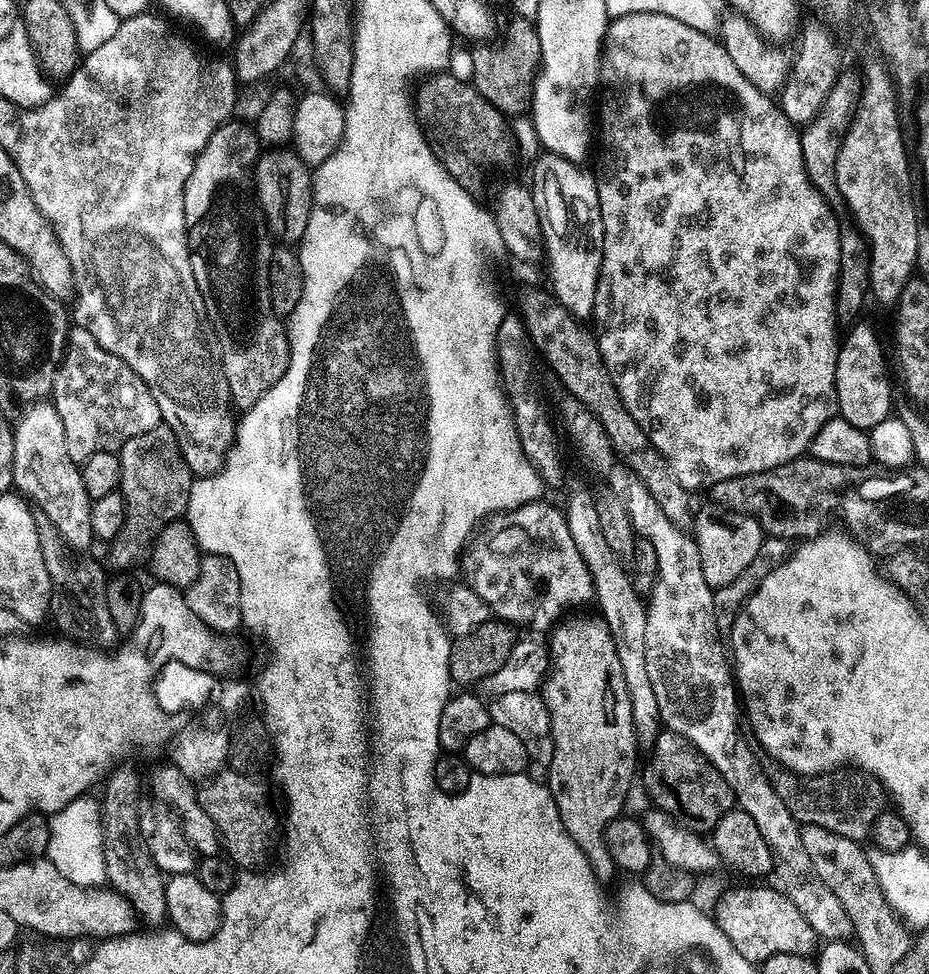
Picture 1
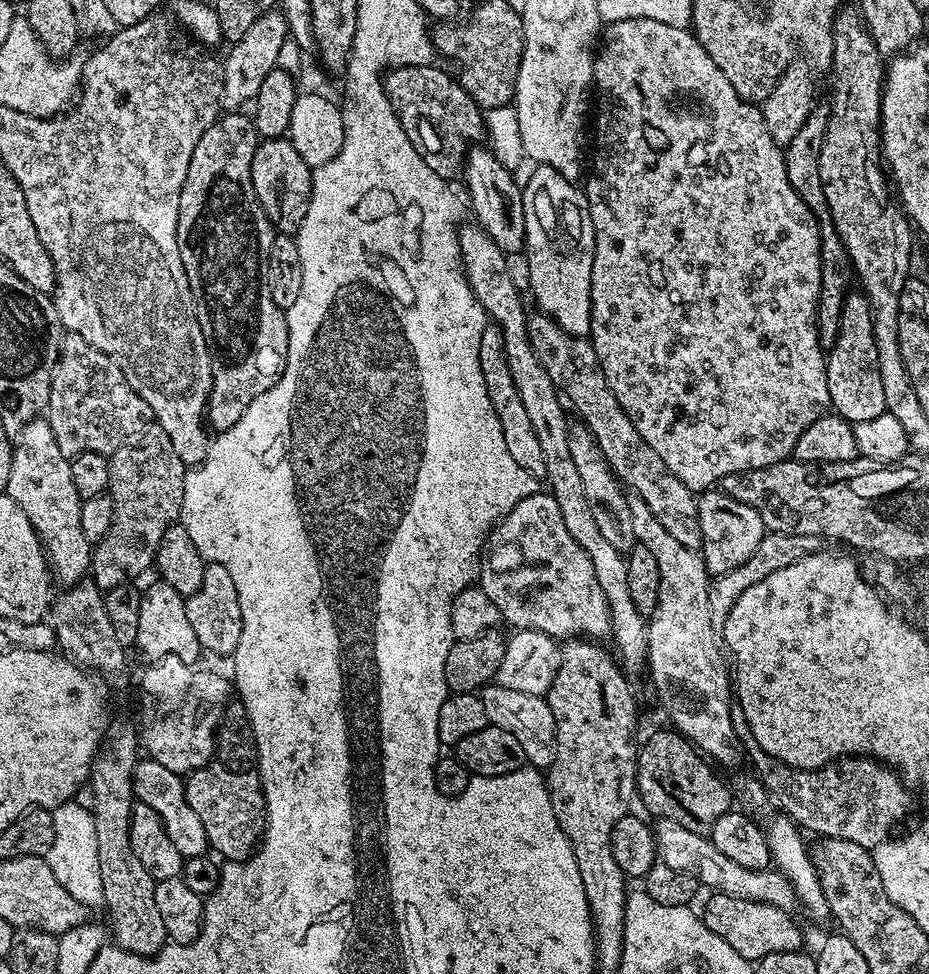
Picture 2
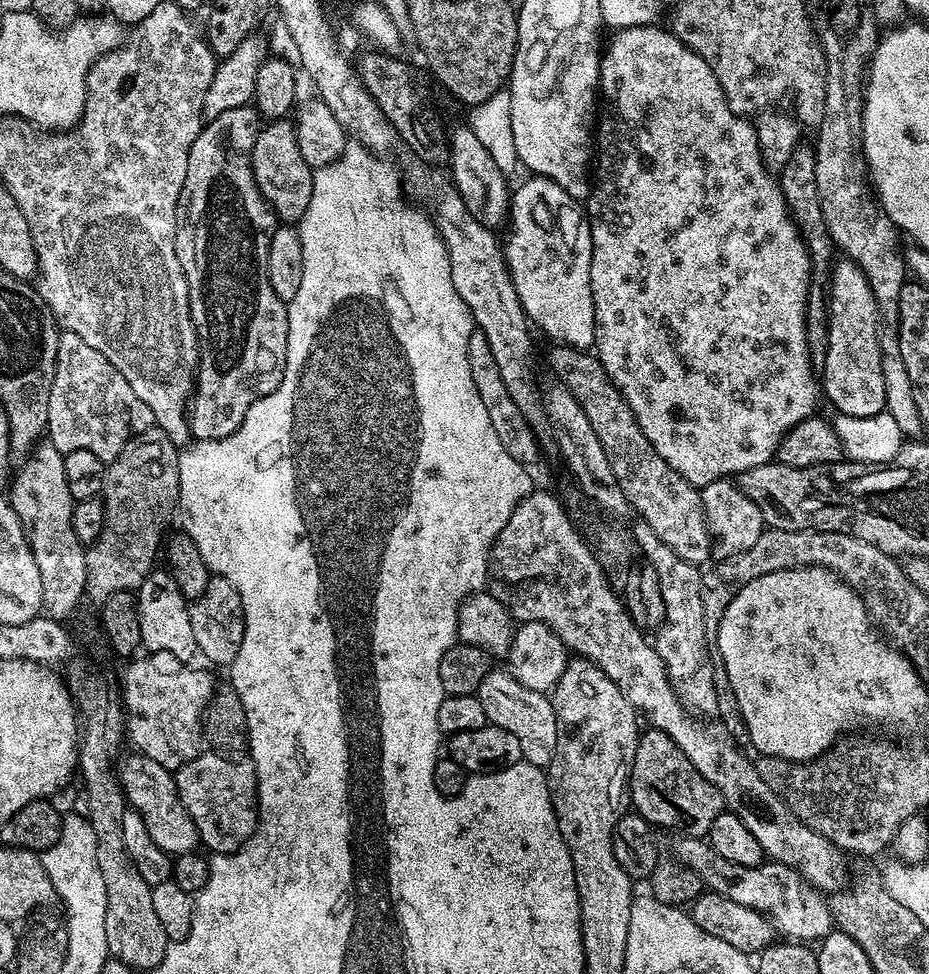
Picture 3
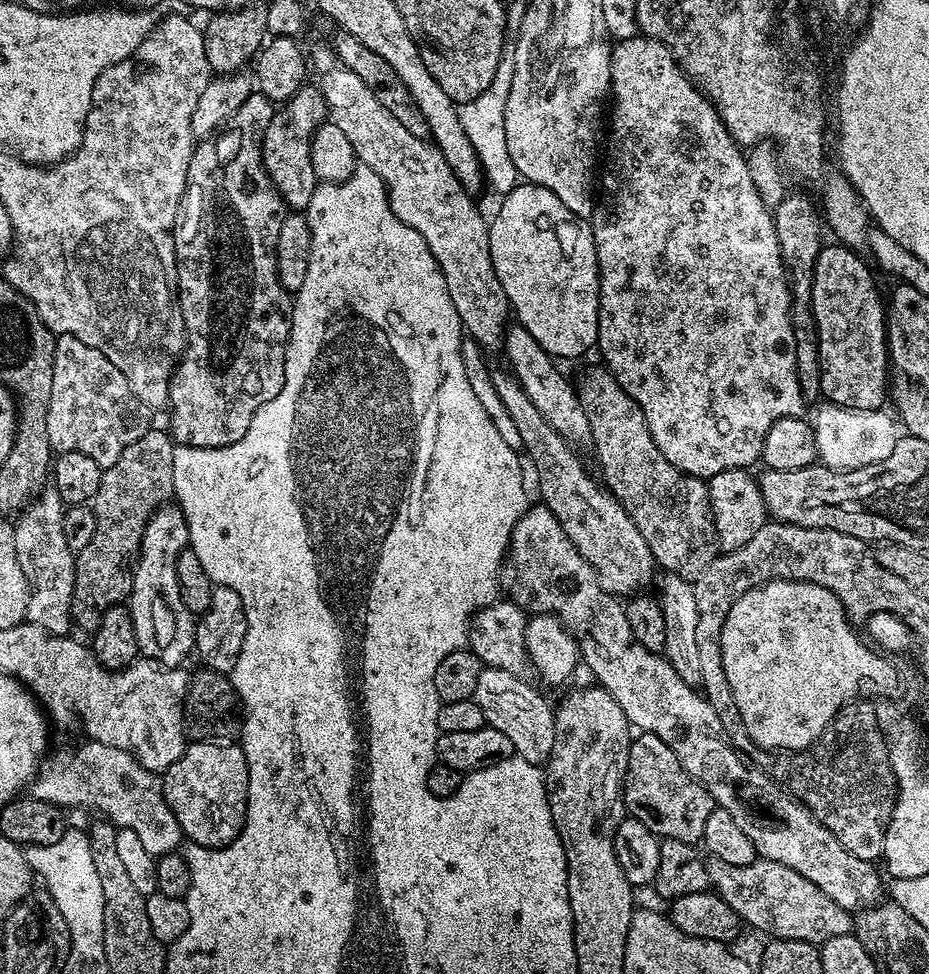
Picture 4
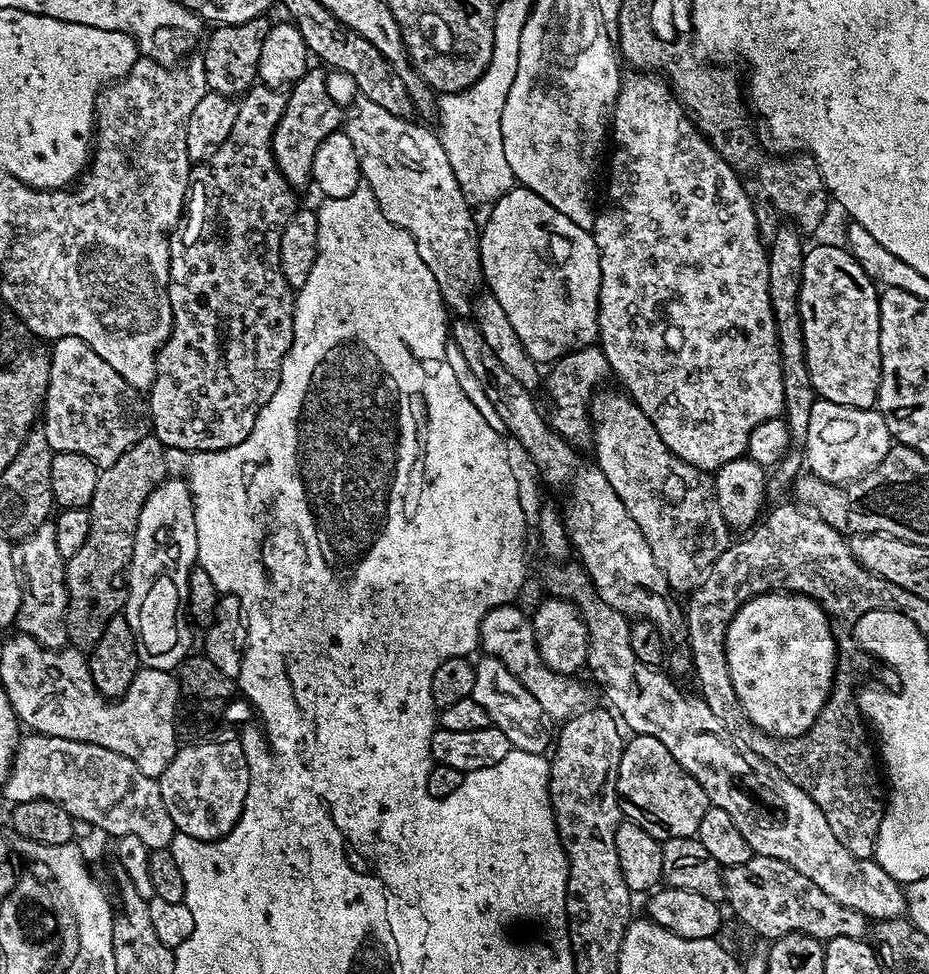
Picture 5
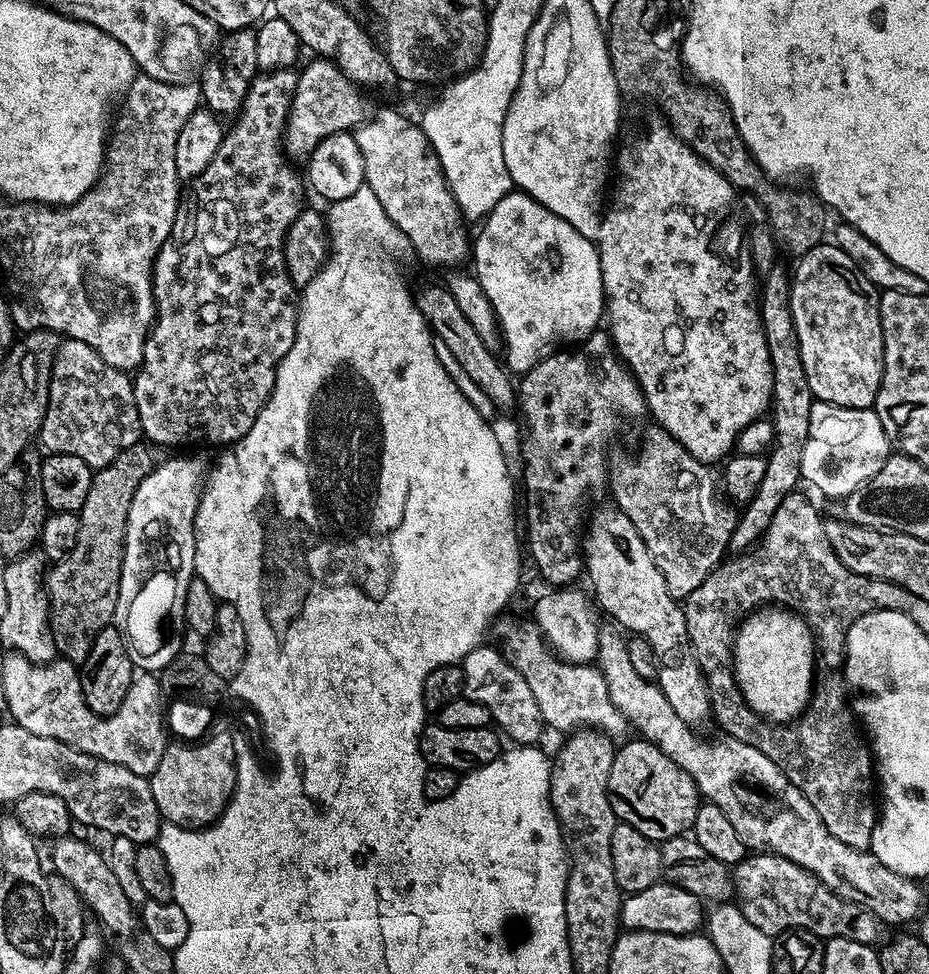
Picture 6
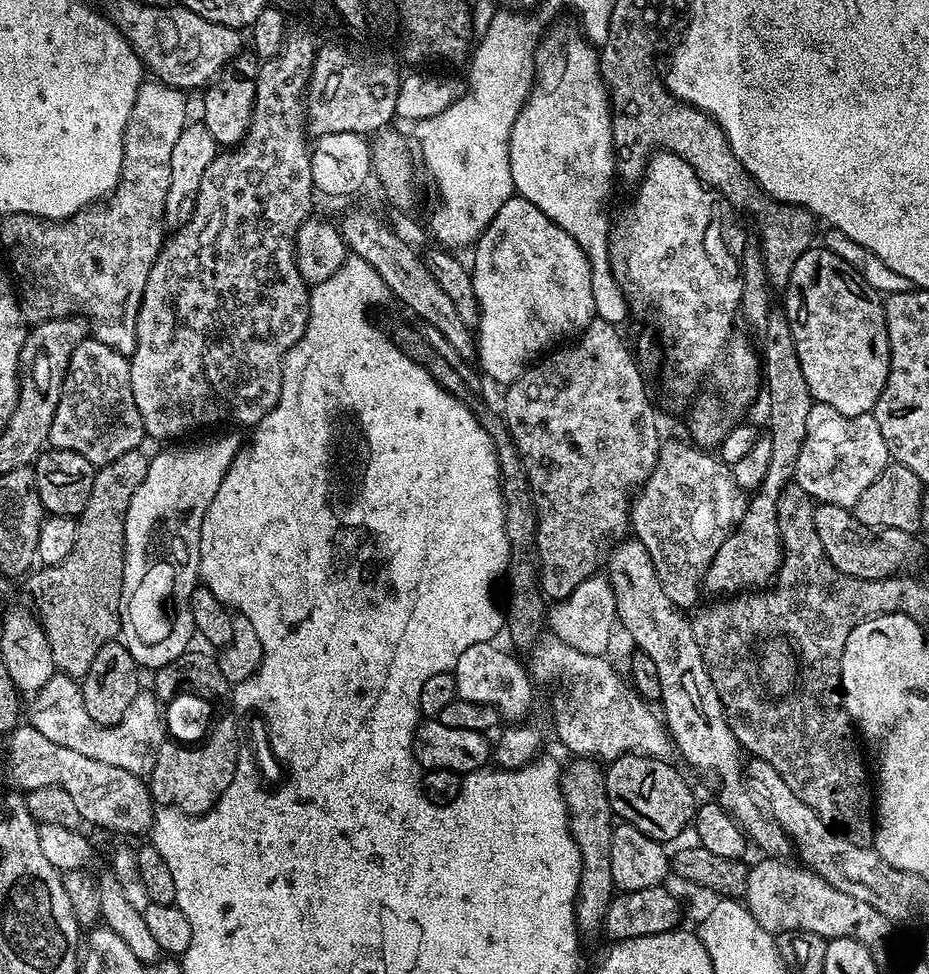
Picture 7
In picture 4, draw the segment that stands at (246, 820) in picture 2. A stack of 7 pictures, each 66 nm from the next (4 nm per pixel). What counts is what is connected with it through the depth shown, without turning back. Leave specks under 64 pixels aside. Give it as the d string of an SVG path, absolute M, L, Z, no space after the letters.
M192 742L185 747L182 758L162 774L165 800L174 812L183 835L193 844L204 848L222 848L244 829L244 815L248 809L248 763L239 743Z

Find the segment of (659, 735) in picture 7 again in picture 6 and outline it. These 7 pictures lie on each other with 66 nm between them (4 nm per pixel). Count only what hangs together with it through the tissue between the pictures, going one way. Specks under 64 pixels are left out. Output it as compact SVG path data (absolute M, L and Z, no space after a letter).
M501 615L495 621L494 636L496 632L500 639L498 647L510 666L514 666L514 670L518 670L518 674L526 678L526 686L530 686L530 694L534 694L534 702L538 702L538 710L545 725L549 729L557 728L563 734L588 730L595 726L605 736L627 737L630 731L628 719L610 698L606 678L600 673L599 667L592 664L572 664L569 660L563 660L554 649L548 647L539 626L531 619L515 620L508 615Z

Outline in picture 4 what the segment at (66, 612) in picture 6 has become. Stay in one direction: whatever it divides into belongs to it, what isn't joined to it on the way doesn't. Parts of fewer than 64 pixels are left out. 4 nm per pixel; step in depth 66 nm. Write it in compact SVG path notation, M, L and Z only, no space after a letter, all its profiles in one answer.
M149 430L134 442L134 446L126 446L122 450L122 458L114 462L114 466L103 469L100 474L98 494L92 500L92 509L96 515L96 533L90 538L90 546L86 550L75 553L76 582L72 599L72 619L75 627L81 628L85 634L96 631L102 622L102 614L115 604L124 604L127 596L134 589L134 569L140 559L140 547L150 518L161 506L167 505L174 496L174 441L167 431Z

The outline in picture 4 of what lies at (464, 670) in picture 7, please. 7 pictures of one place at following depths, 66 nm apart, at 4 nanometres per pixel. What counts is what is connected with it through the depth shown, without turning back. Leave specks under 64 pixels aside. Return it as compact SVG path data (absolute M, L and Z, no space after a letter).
M484 667L482 674L478 674L474 698L478 706L482 706L485 725L494 730L502 730L502 734L510 738L513 753L521 756L525 765L540 766L554 750L556 718L553 705L548 705L543 694L531 688L528 682L514 674L506 674L506 670Z

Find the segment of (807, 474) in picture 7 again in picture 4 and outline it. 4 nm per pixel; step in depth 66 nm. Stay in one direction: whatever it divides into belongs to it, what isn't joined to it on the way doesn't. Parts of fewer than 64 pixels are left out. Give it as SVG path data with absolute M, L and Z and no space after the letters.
M824 402L821 405L816 412L814 427L816 455L823 467L837 470L868 470L890 458L890 450L894 450L898 439L898 424L893 417L892 421L887 416L887 411L879 408L854 410L831 402Z

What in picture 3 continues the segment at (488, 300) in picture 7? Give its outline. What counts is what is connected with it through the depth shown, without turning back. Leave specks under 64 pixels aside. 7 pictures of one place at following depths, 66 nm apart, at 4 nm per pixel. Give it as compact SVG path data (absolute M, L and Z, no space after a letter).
M537 175L528 179L532 180L511 193L508 241L502 244L518 302L522 302L525 316L549 336L549 341L591 349L596 342L590 290L591 223L585 209L558 182Z

